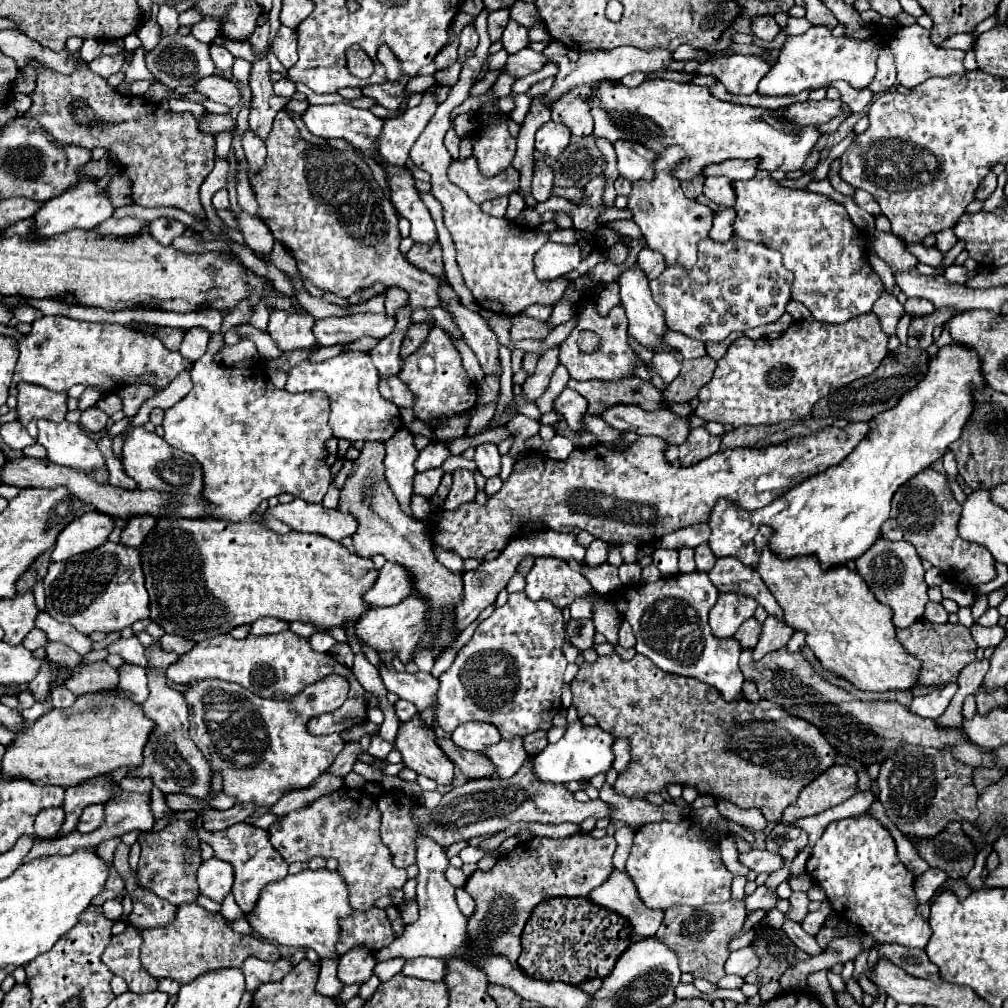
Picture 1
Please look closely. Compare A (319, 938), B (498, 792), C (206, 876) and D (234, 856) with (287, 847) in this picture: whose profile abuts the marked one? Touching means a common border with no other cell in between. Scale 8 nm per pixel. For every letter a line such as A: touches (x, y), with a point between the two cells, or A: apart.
A: touches (347, 888)
B: touches (389, 853)
C: apart
D: touches (275, 848)

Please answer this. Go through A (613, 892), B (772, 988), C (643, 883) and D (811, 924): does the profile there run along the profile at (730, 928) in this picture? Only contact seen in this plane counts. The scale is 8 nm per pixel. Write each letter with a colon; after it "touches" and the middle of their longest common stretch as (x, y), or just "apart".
A: touches (661, 923)
B: apart
C: touches (697, 906)
D: apart

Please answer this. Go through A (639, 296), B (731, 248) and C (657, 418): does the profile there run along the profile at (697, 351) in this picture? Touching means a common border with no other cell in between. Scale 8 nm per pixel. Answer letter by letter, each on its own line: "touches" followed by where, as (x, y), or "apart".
A: touches (663, 334)
B: touches (686, 335)
C: apart

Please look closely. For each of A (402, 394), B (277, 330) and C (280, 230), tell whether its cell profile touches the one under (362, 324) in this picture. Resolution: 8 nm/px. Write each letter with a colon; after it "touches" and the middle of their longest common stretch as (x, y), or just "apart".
A: apart
B: touches (313, 333)
C: touches (393, 332)

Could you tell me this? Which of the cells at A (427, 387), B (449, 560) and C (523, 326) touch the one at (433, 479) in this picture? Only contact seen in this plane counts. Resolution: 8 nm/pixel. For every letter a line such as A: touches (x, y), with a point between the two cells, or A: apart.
A: apart
B: apart
C: apart

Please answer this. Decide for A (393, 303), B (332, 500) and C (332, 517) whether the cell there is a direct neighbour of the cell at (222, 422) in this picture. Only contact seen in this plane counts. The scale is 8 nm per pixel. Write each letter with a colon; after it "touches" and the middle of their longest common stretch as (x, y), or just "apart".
A: apart
B: touches (326, 491)
C: touches (308, 501)

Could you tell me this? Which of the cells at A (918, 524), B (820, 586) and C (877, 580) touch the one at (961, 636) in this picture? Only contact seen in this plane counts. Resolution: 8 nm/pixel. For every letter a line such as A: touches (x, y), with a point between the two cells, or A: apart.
A: apart
B: touches (911, 655)
C: touches (910, 625)

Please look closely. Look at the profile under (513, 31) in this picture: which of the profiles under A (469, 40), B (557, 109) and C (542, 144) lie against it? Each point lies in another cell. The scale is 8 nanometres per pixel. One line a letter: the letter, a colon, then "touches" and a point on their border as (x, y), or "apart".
A: apart
B: apart
C: apart

